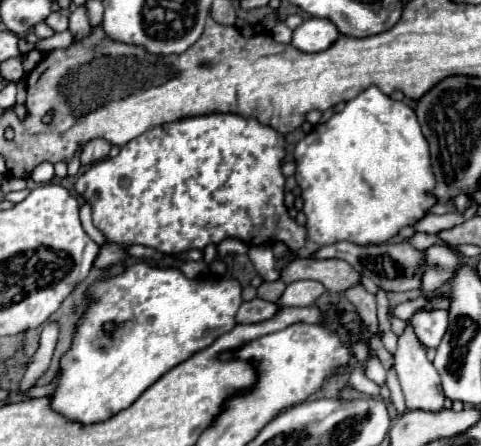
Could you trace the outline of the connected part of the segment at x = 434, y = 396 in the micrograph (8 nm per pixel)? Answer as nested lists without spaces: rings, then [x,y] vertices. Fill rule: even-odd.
[[[407,325],[405,333],[399,337],[397,351],[395,351],[395,371],[405,395],[405,403],[409,409],[421,409],[421,411],[441,411],[443,409],[443,389],[441,389],[441,379],[433,363],[427,359],[425,353],[419,353],[419,343],[413,333],[413,327]]]

